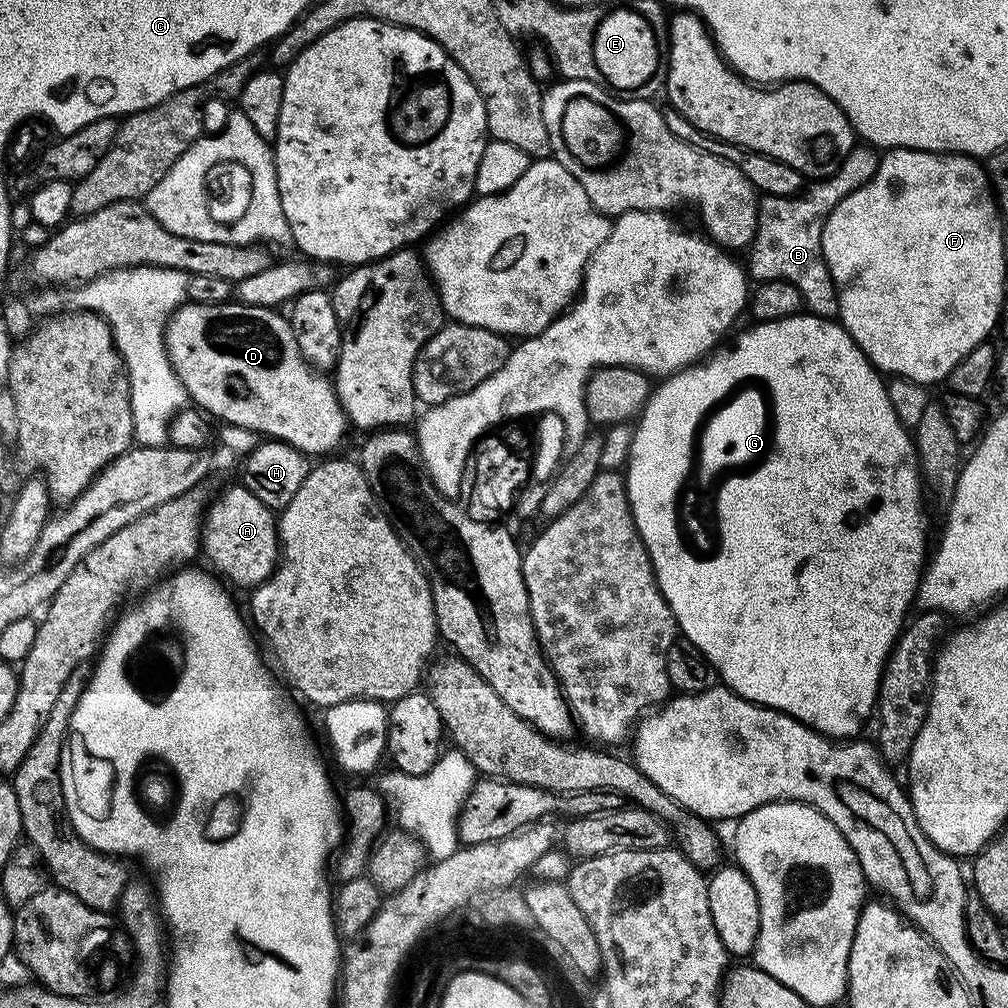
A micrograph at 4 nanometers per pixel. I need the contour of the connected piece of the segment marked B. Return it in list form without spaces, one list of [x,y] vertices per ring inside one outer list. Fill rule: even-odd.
[[[857,143],[850,150],[850,154],[846,154],[846,158],[841,162],[840,168],[836,172],[834,177],[834,183],[836,183],[836,192],[828,193],[824,192],[821,194],[817,200],[800,200],[801,198],[789,198],[787,196],[764,196],[761,199],[760,209],[759,204],[754,212],[754,235],[752,237],[752,243],[750,245],[750,253],[752,252],[752,257],[749,258],[748,264],[746,260],[746,268],[750,273],[751,279],[753,281],[759,282],[762,280],[785,280],[786,282],[790,282],[794,286],[798,286],[798,290],[804,296],[804,303],[807,305],[809,309],[815,315],[822,316],[825,318],[832,318],[837,315],[840,311],[840,297],[836,295],[836,283],[832,280],[832,275],[828,273],[828,267],[826,266],[826,262],[824,261],[824,251],[822,250],[822,230],[824,229],[824,217],[828,215],[830,211],[830,205],[836,204],[842,198],[846,198],[853,192],[854,190],[858,190],[862,185],[866,182],[870,182],[874,178],[874,174],[878,170],[878,166],[880,165],[881,153],[877,151],[877,149],[863,143]]]

